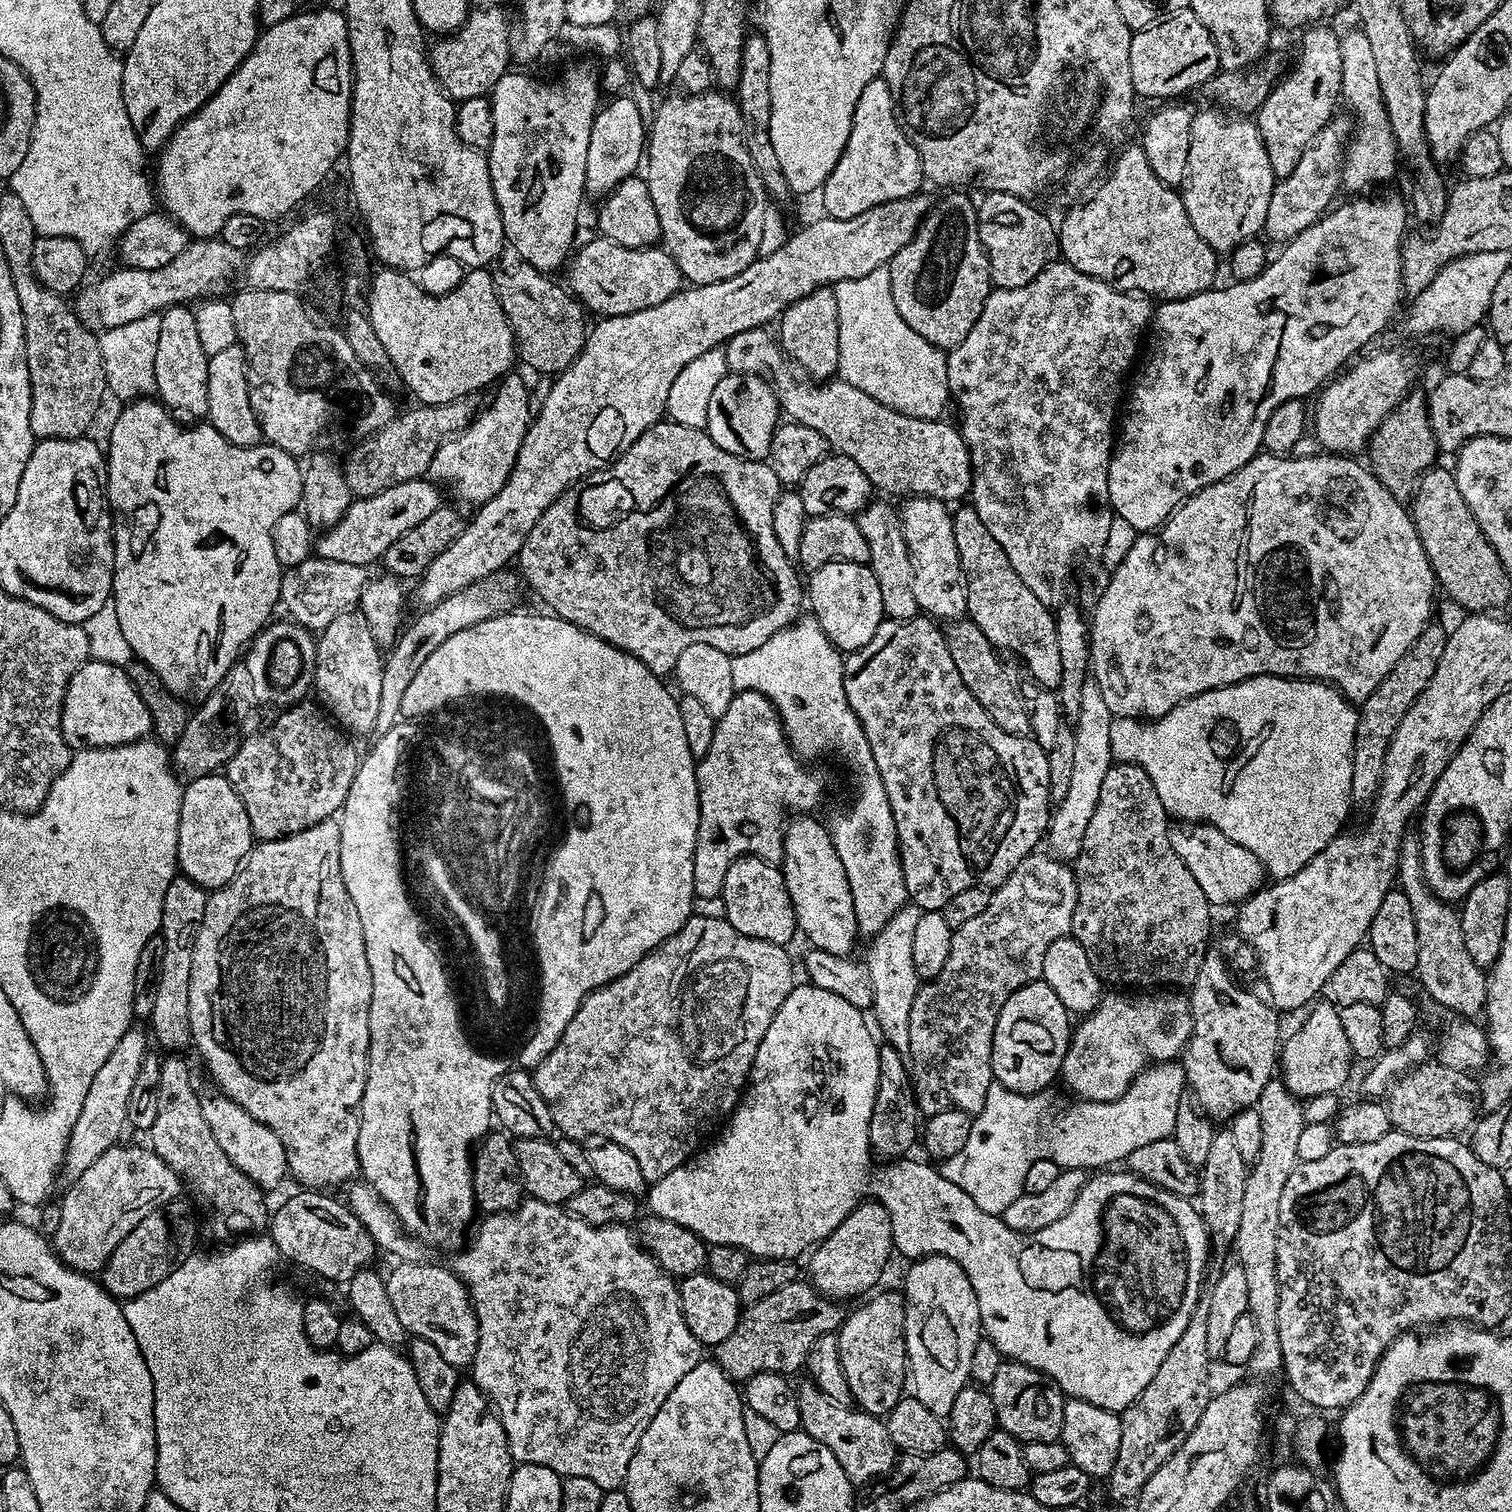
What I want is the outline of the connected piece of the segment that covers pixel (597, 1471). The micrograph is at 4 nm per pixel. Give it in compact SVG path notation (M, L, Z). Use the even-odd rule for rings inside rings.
M531 1198L521 1200L520 1205L510 1212L494 1212L483 1219L476 1232L476 1240L469 1239L466 1246L455 1253L456 1261L450 1264L452 1271L468 1288L468 1296L476 1310L480 1341L470 1365L471 1383L482 1389L491 1407L498 1413L516 1464L546 1466L562 1478L590 1478L602 1489L619 1489L628 1473L630 1458L634 1458L634 1450L638 1450L638 1442L642 1442L642 1434L646 1434L646 1426L650 1426L670 1390L674 1390L674 1386L678 1386L678 1382L682 1382L682 1378L686 1378L686 1374L690 1374L690 1370L694 1370L702 1359L702 1346L698 1338L690 1334L686 1318L682 1318L677 1281L662 1271L660 1263L638 1243L633 1229L627 1224L594 1226L572 1215L567 1207Z

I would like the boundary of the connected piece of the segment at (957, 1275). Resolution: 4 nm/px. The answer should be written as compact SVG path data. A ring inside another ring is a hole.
M939 1254L935 1256L921 1256L919 1260L909 1263L907 1267L908 1273L904 1276L902 1295L904 1297L904 1347L908 1354L910 1384L911 1387L912 1384L916 1387L916 1389L914 1389L916 1400L922 1402L922 1406L926 1406L926 1410L930 1410L938 1417L947 1418L950 1414L950 1406L954 1406L954 1398L957 1396L958 1390L962 1390L970 1382L970 1358L974 1358L974 1346L978 1346L978 1342L982 1338L978 1298L970 1286L970 1278L966 1278L962 1266L958 1266L958 1262L954 1262L949 1256L941 1256Z

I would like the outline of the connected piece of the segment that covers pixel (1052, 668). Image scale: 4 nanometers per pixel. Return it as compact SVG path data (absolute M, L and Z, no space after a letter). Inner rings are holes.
M971 506L955 509L952 517L954 530L954 546L958 546L960 568L968 583L967 619L974 621L978 630L986 634L993 648L1013 652L1024 659L1028 672L1040 683L1044 690L1059 689L1062 682L1061 655L1058 652L1058 634L1056 633L1056 616L1049 605L1043 604L1018 578L1014 566L1010 566L1010 558L1006 558L1006 550L998 546L994 534L986 530L982 518L978 518L976 509Z

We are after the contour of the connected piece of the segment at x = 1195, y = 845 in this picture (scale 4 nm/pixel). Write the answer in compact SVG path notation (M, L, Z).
M1200 822L1189 828L1192 829L1185 836L1173 834L1170 846L1174 846L1178 858L1186 862L1186 870L1194 874L1194 879L1197 880L1198 886L1202 886L1202 894L1206 894L1209 904L1236 906L1265 887L1264 864L1254 853L1246 850L1246 846L1238 846L1238 842L1226 838L1226 834L1222 834L1222 830L1212 824Z

